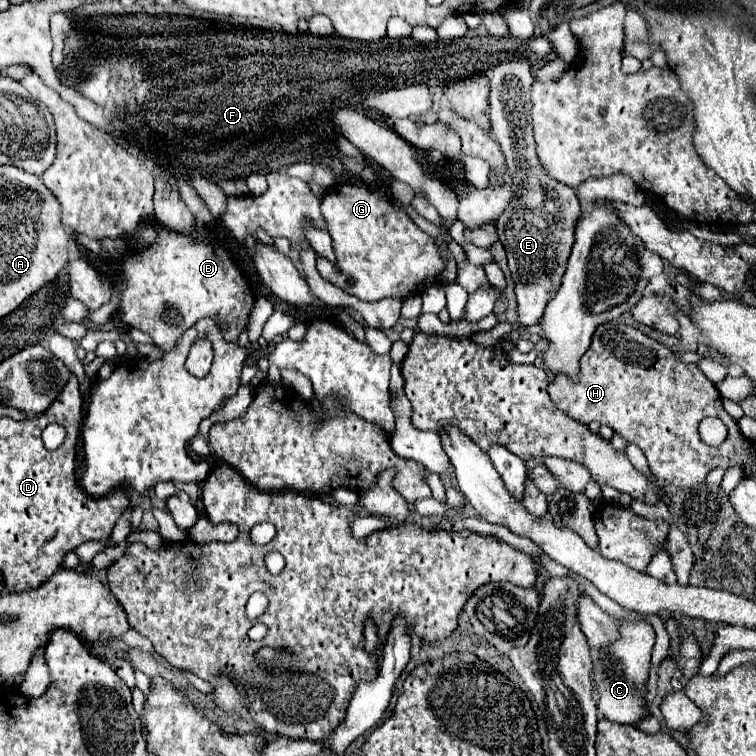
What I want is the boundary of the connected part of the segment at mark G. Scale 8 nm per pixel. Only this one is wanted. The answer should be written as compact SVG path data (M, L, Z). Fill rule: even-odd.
M342 186L332 190L322 200L322 216L328 224L328 232L332 234L332 246L336 252L336 262L330 264L326 258L316 258L316 268L324 280L342 288L344 292L364 300L364 302L378 302L382 298L396 298L404 300L416 294L422 294L432 282L440 280L440 272L444 270L444 262L438 254L434 240L422 232L402 210L394 210L394 206L378 196L378 188L372 186ZM348 280L354 280L350 284Z

